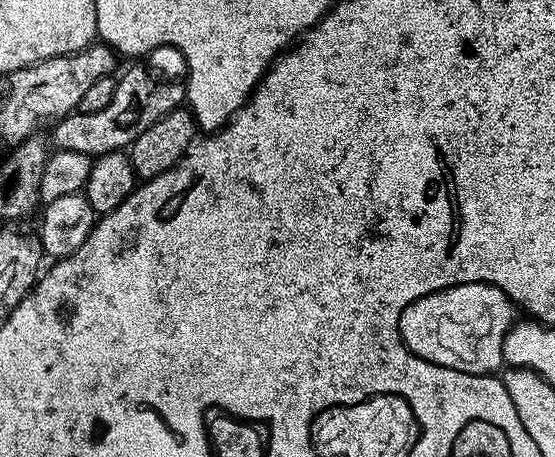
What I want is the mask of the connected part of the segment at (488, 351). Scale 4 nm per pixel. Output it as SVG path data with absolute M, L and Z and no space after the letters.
M467 282L436 290L410 303L400 317L400 338L408 345L410 353L427 362L467 374L495 375L504 366L502 344L506 332L514 324L515 314L518 314L517 307L508 299L506 292L485 282Z

